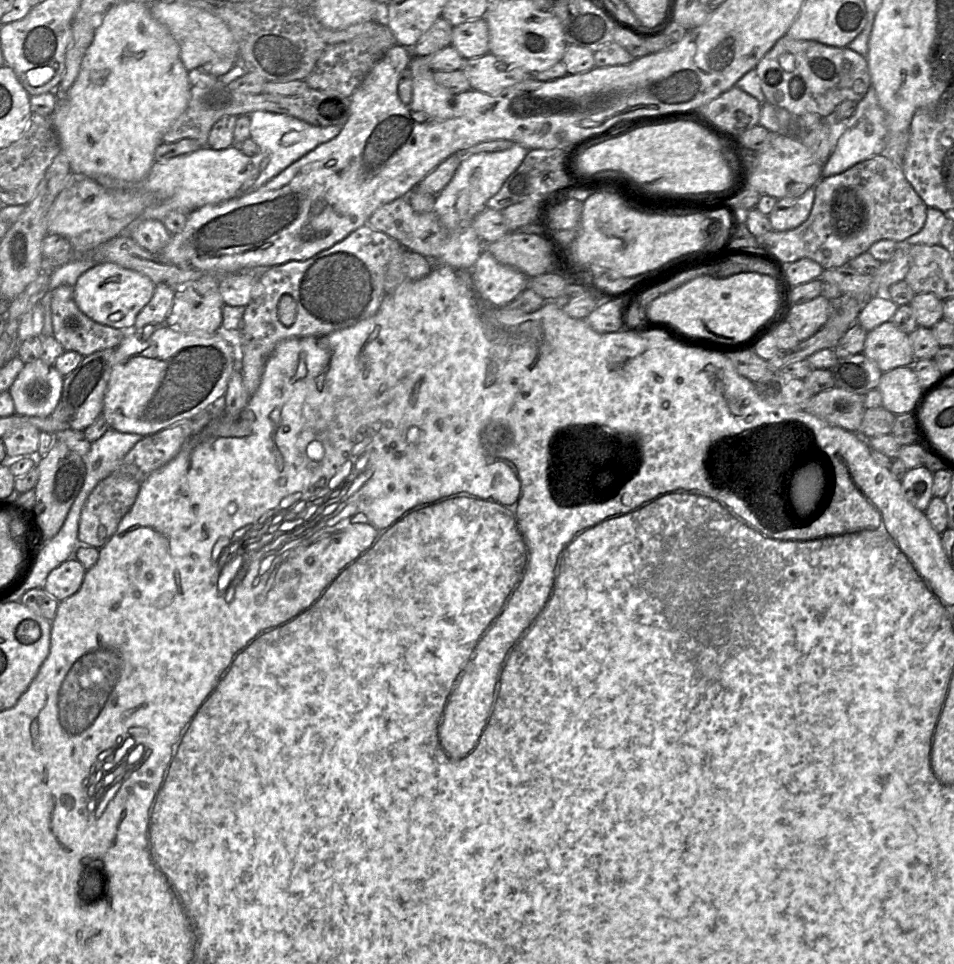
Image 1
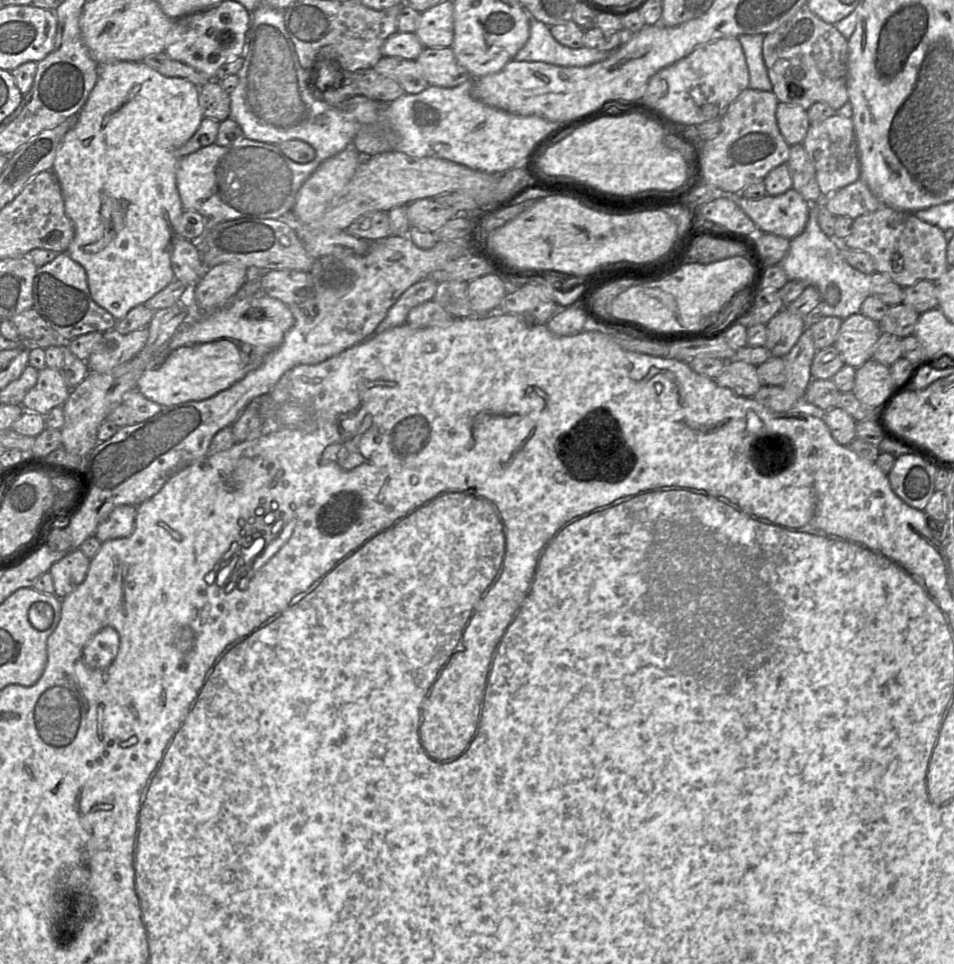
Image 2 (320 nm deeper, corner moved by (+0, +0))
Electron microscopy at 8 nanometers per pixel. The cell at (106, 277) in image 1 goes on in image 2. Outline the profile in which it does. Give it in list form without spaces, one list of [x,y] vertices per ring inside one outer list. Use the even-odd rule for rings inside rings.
[[[142,62],[108,63],[99,66],[97,82],[78,113],[76,125],[65,134],[57,149],[52,171],[61,188],[66,215],[74,228],[74,237],[66,253],[85,269],[92,299],[117,321],[122,320],[136,306],[146,303],[175,279],[171,267],[171,254],[176,242],[182,238],[178,234],[178,222],[184,212],[176,185],[178,159],[175,150],[193,137],[203,117],[199,103],[199,88],[192,82],[182,78],[166,77]]]

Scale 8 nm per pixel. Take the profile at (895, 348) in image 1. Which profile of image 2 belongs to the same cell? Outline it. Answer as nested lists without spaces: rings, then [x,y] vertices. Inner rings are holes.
[[[852,314],[842,320],[834,343],[845,365],[859,368],[872,359],[874,348],[882,330],[879,323],[861,314]]]

